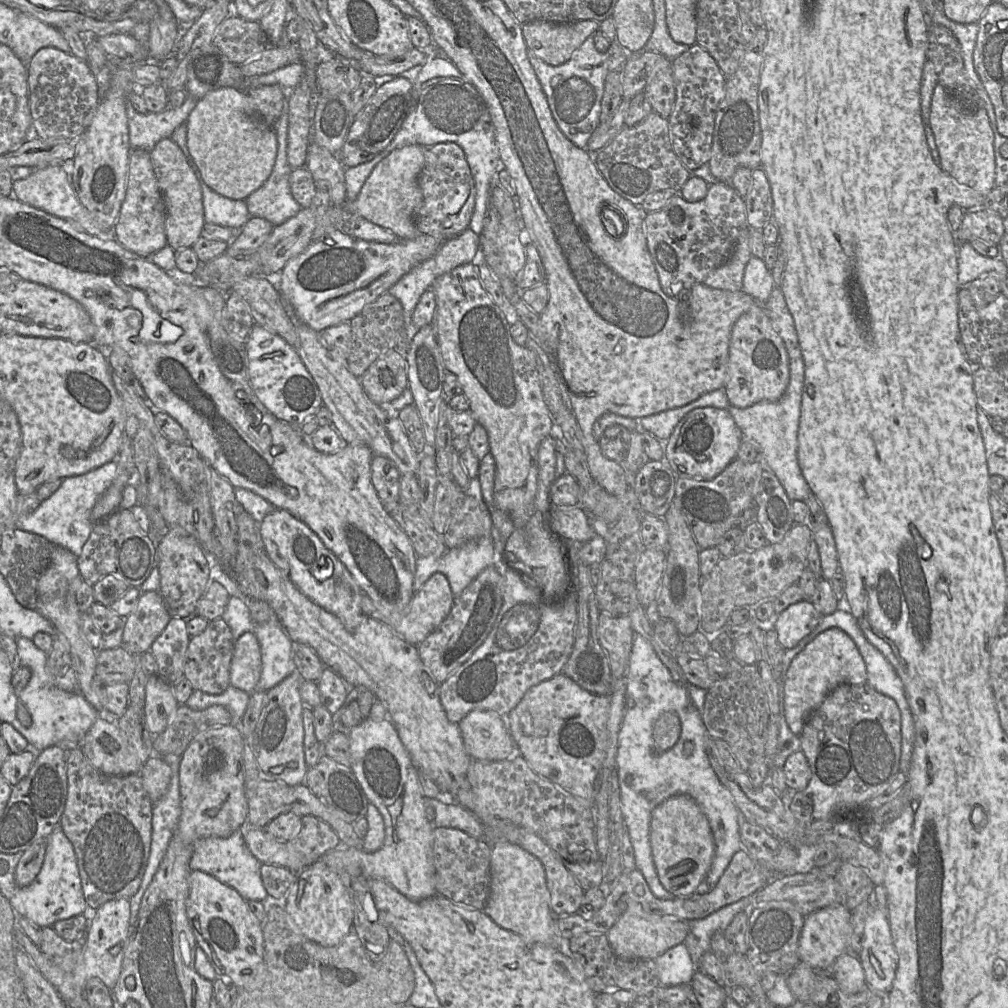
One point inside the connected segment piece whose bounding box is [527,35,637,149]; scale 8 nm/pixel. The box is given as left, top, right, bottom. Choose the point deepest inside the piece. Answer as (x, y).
(574, 90)

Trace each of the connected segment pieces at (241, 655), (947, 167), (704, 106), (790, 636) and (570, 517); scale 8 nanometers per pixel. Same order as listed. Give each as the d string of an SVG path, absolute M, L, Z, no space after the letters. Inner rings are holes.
M247 632L235 642L230 665L230 685L247 693L256 691L262 669L262 658L256 636Z
M937 83L931 100L930 127L939 152L941 169L958 184L988 195L996 186L994 133L977 93L975 96L959 96Z
M700 45L690 48L672 60L675 104L668 120L673 151L680 162L694 171L707 164L711 157L715 114L725 95L725 82L713 57Z
M809 599L788 606L777 615L774 626L780 644L785 650L794 648L816 628L822 616Z
M552 506L549 524L554 536L562 536L570 542L585 543L596 535L581 506Z

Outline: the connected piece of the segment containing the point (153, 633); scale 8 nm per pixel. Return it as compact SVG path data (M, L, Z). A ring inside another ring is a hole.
M159 591L142 593L136 609L123 622L122 646L132 655L148 651L168 625L171 616Z

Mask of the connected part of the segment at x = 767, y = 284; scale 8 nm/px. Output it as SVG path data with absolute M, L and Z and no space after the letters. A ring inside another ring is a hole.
M752 255L745 267L742 290L757 303L765 304L774 287L772 276L764 261Z

